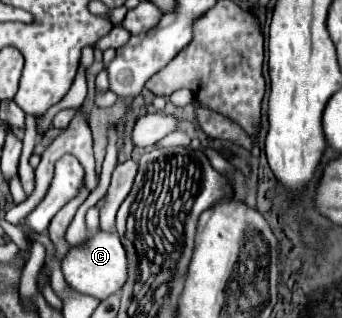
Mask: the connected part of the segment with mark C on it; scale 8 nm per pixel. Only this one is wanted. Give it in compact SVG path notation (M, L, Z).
M98 231L92 233L82 245L70 247L60 261L60 267L70 289L84 295L92 295L96 299L106 299L106 295L120 293L122 283L126 281L126 251L116 235Z

